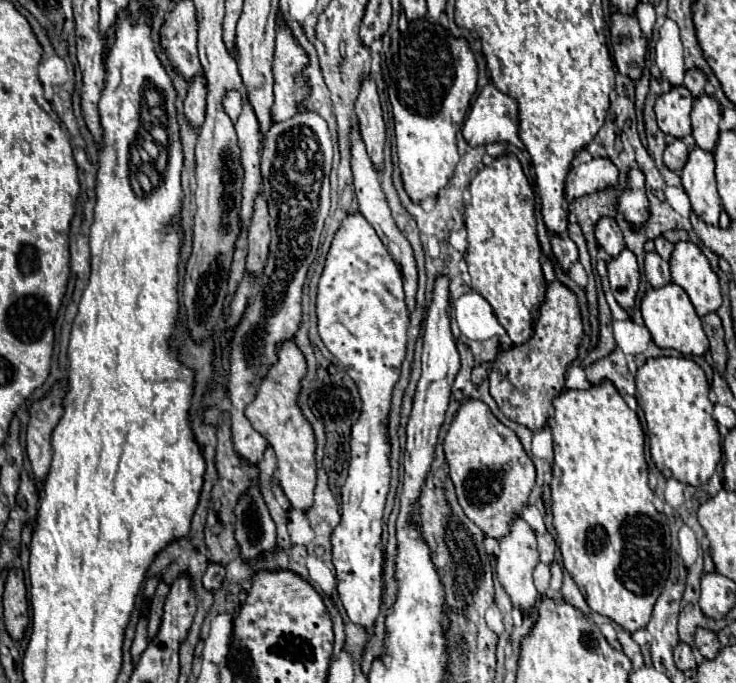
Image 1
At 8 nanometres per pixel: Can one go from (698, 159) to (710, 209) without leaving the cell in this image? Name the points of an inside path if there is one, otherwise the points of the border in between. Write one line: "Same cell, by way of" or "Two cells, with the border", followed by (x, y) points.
Same cell, by way of (711, 210)

